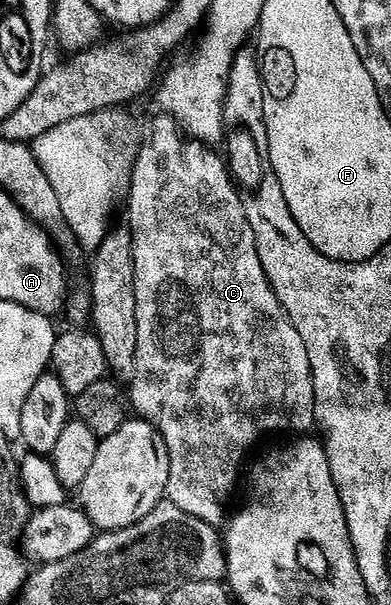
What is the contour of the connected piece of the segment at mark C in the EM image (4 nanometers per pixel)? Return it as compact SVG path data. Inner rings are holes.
M158 117L150 127L150 136L141 140L136 151L134 172L130 174L130 220L128 226L132 237L134 254L134 280L136 281L136 361L134 378L128 383L128 399L139 416L151 423L162 434L164 445L168 449L170 472L166 486L166 499L176 509L184 509L192 517L204 521L216 528L223 526L226 515L226 502L238 483L238 474L242 471L242 462L246 454L261 441L265 435L278 435L281 431L310 433L315 430L314 418L314 378L310 372L308 349L290 324L290 318L276 297L264 269L260 265L260 253L256 249L256 237L252 225L246 216L246 205L234 179L231 178L227 162L207 144L187 137L175 119Z

